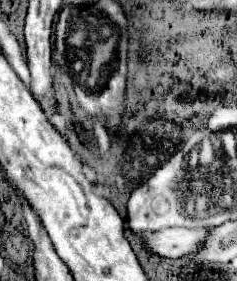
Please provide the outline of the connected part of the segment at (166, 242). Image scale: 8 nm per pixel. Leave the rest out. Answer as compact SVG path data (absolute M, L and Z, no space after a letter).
M163 229L157 233L145 233L143 243L151 255L177 259L183 257L183 253L193 253L205 233L207 229Z

